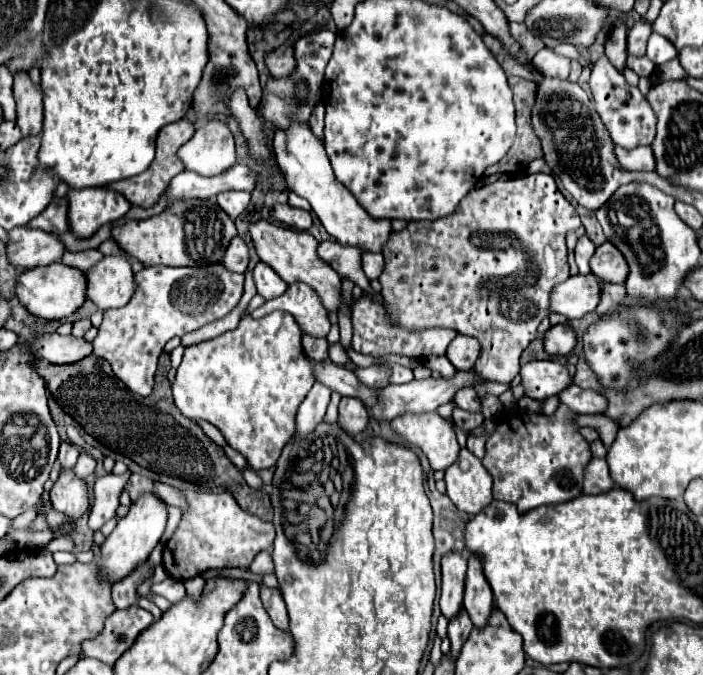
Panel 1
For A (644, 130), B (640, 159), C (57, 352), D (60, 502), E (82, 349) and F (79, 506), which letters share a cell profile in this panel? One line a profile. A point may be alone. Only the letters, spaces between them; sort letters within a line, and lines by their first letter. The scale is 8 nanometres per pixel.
A
B
C E
D F

